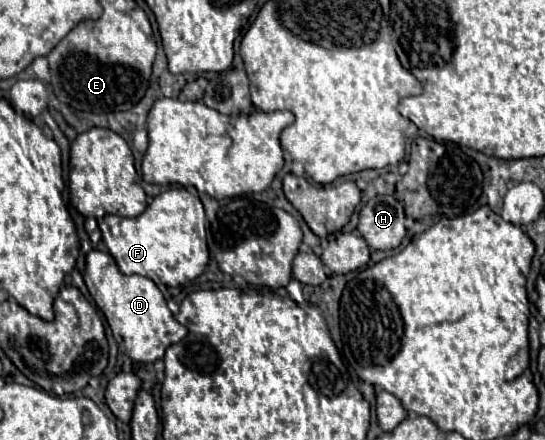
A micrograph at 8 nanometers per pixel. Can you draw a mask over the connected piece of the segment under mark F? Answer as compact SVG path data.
M172 188L158 194L140 216L122 218L108 214L98 221L98 226L102 241L118 268L124 274L138 274L154 280L169 301L172 296L167 286L180 286L198 278L208 264L204 222L206 214L200 198L184 188Z

